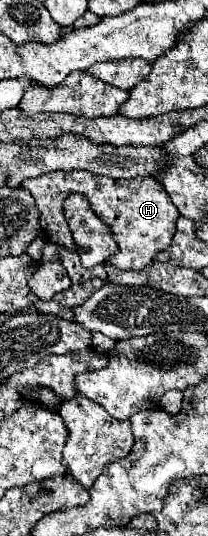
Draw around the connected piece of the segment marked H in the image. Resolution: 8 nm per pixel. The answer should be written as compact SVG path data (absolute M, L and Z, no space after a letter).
M59 170L53 174L45 174L41 178L27 178L21 184L21 188L33 194L39 210L39 224L45 236L71 250L75 250L75 246L71 232L65 224L65 216L61 214L61 204L73 192L85 194L97 216L113 230L119 250L117 254L107 258L107 262L121 270L141 270L149 266L157 252L169 248L169 242L175 234L175 222L179 218L179 210L173 206L169 194L165 194L165 188L155 178L137 176L131 180L113 180L107 176L93 176L91 172L81 172L81 170L71 170L71 172Z

